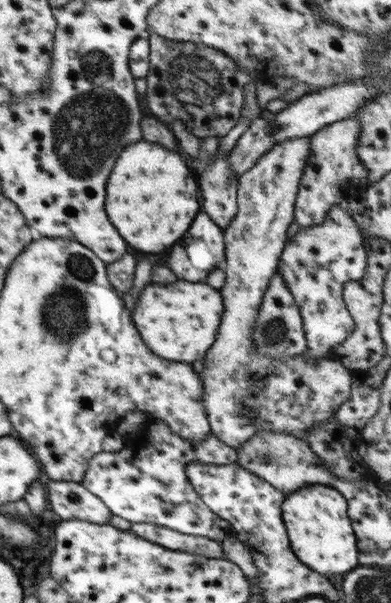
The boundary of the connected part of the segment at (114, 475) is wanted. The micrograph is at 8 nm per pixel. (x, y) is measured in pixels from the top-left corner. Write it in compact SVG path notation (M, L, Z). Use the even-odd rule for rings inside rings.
M151 415L146 417L141 429L147 430L145 445L127 445L118 452L102 449L94 455L82 483L102 499L114 516L131 523L152 523L219 543L231 537L232 525L203 503L186 471L191 462L213 465L233 463L238 458L236 449L223 443L212 431L203 442L183 439L167 423Z

